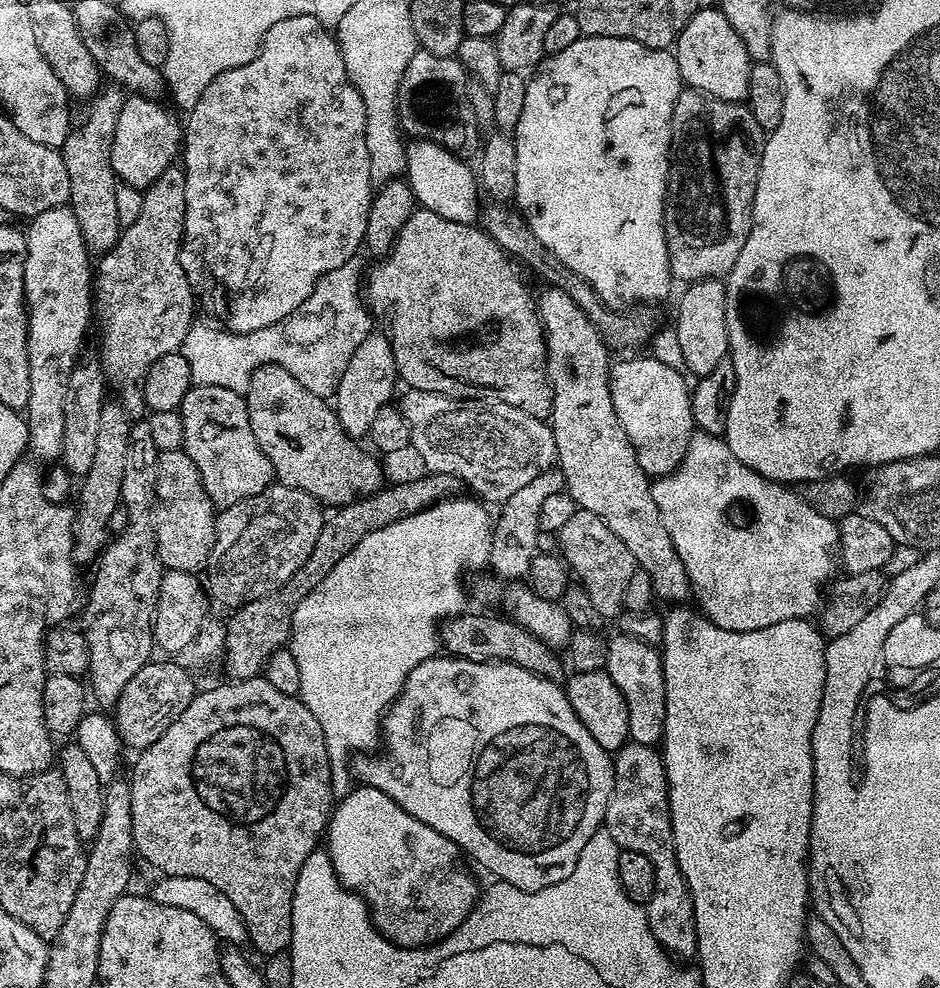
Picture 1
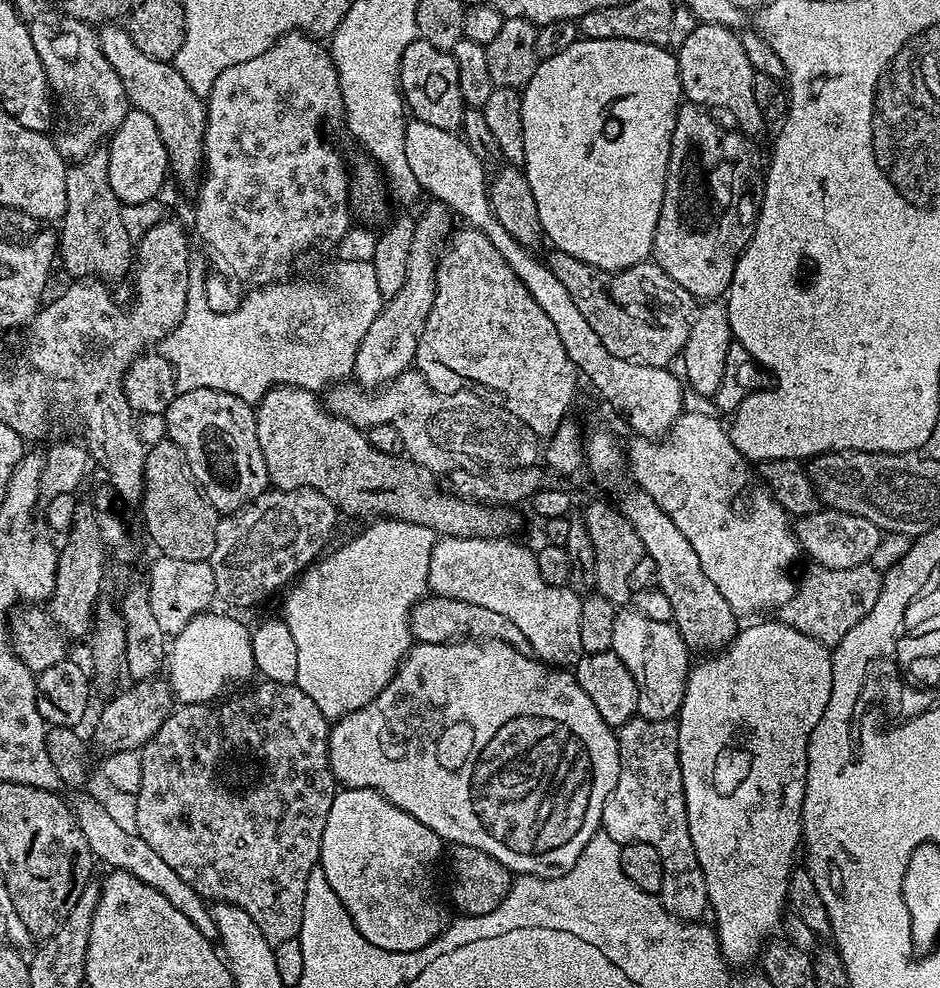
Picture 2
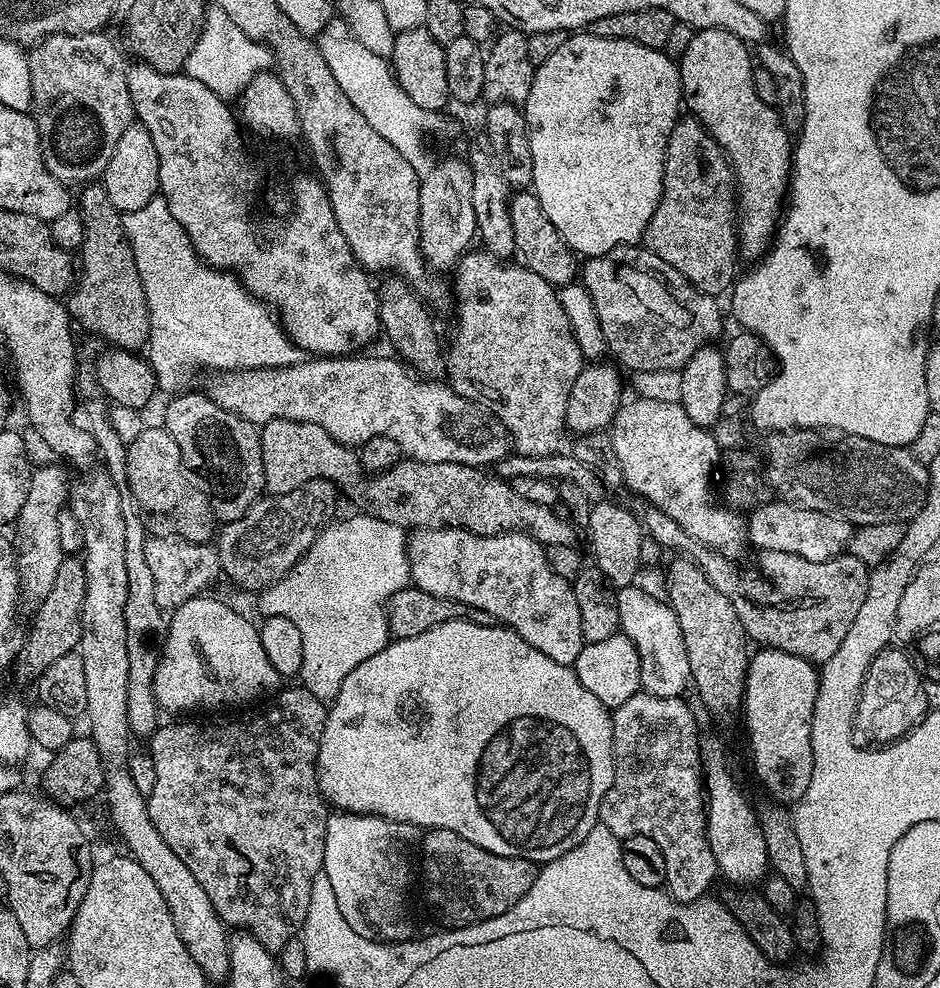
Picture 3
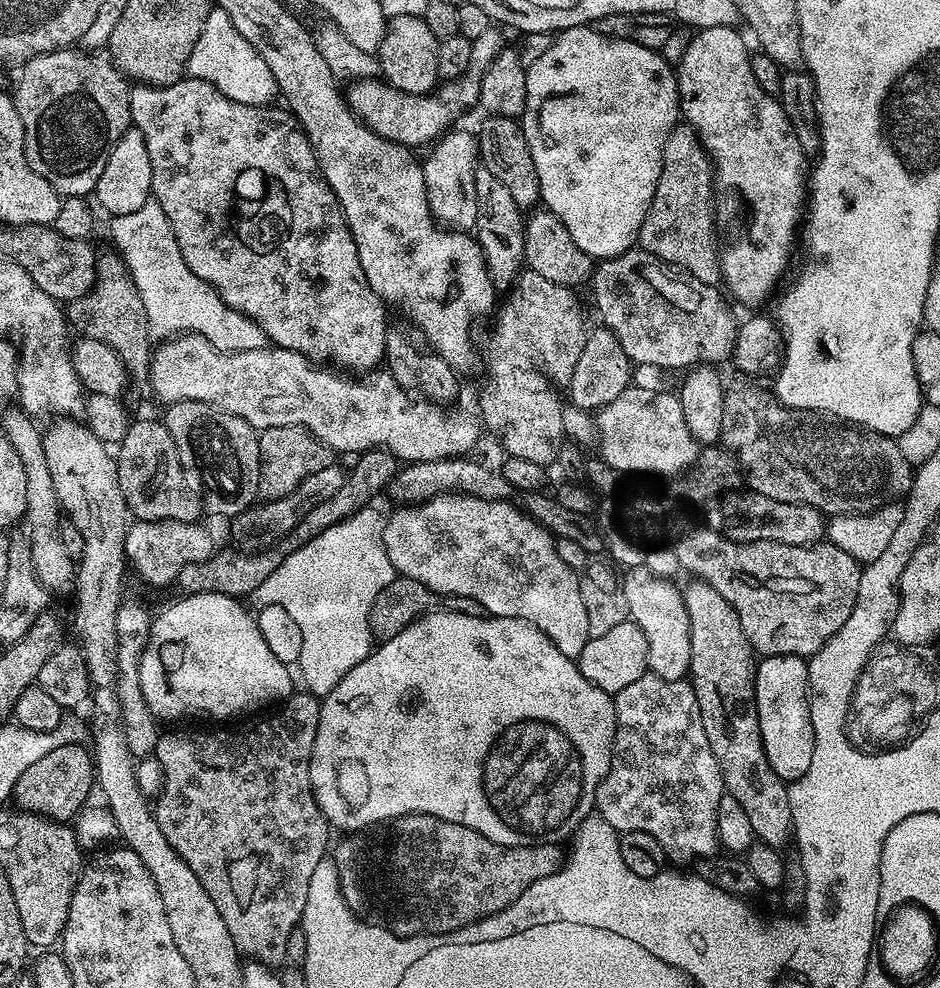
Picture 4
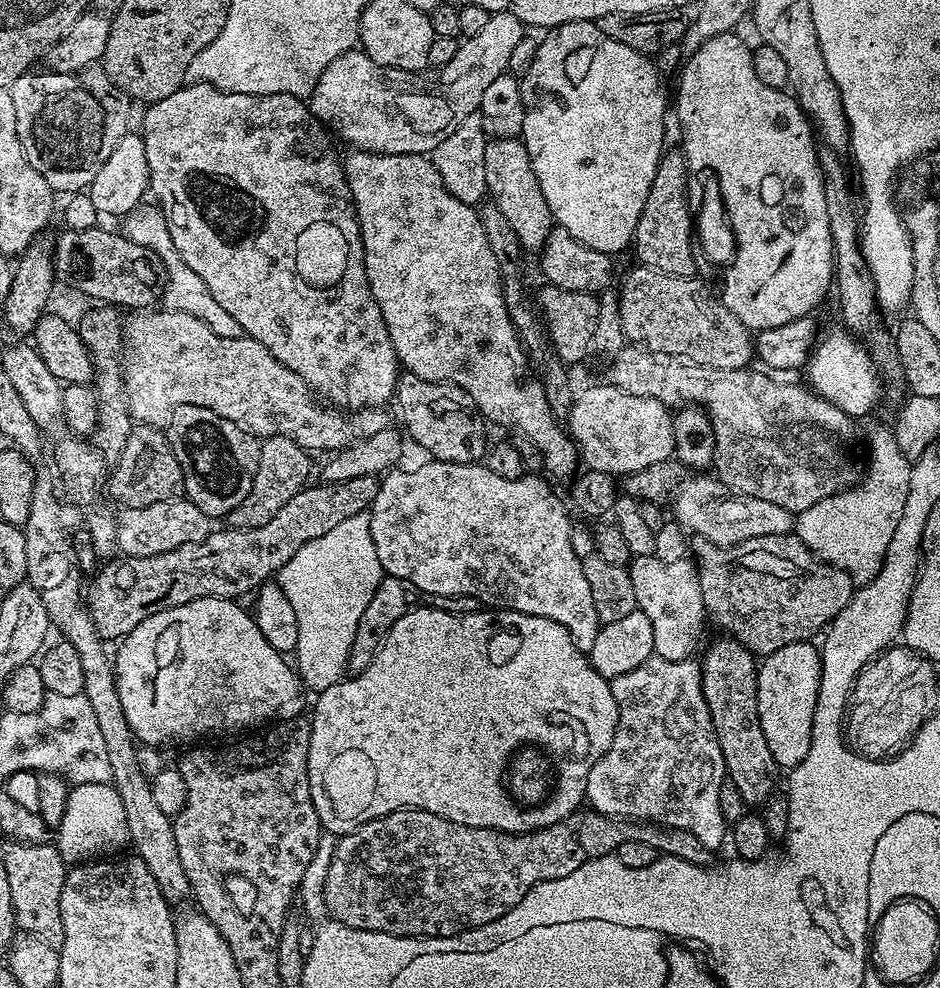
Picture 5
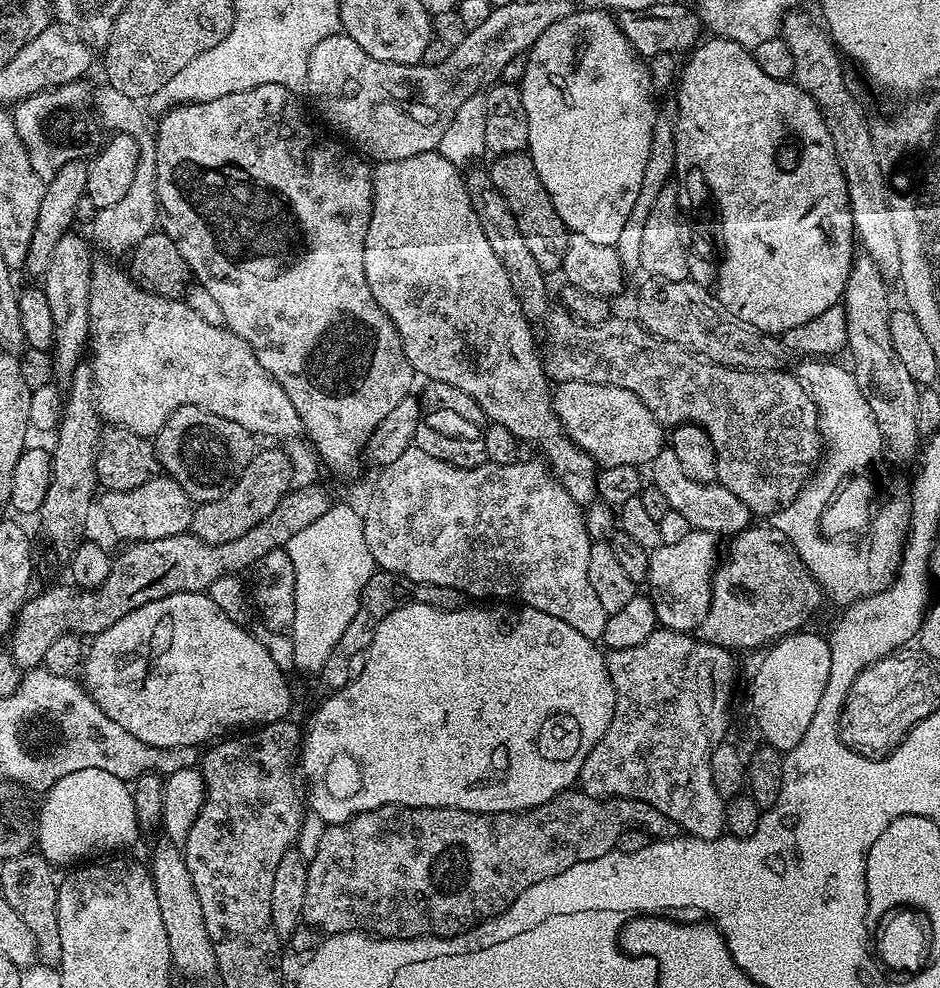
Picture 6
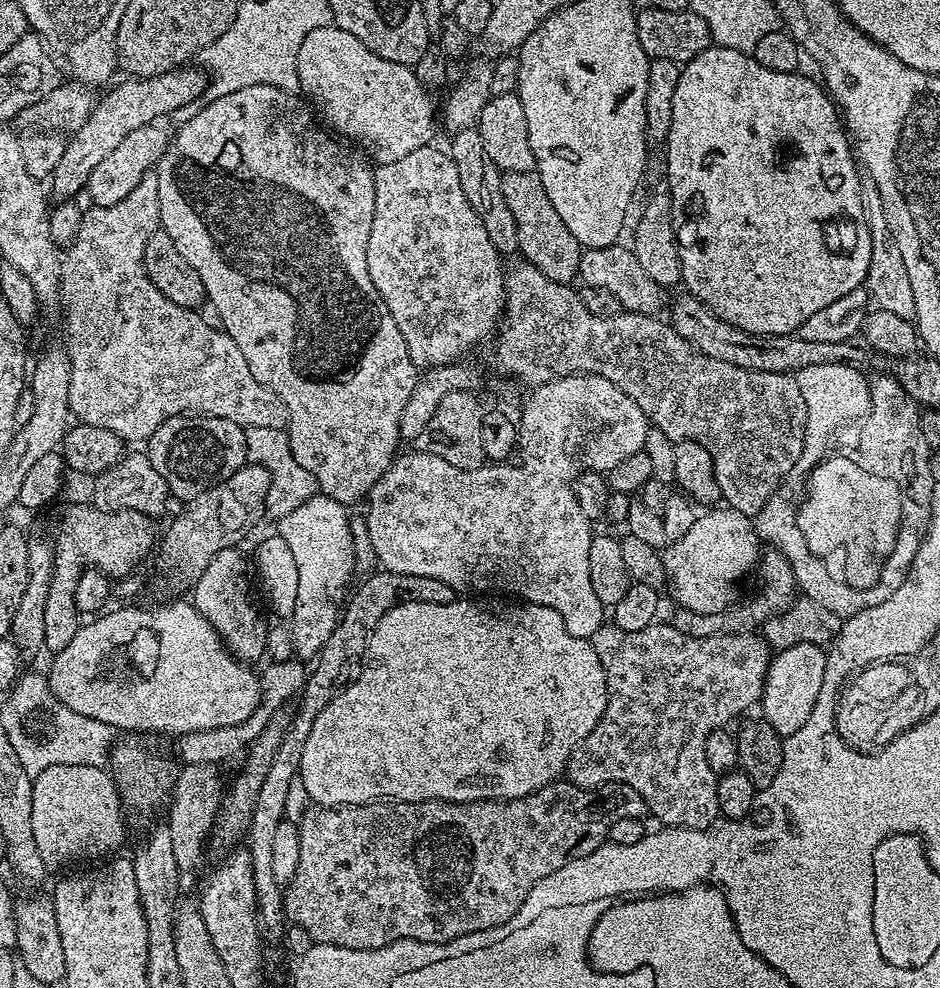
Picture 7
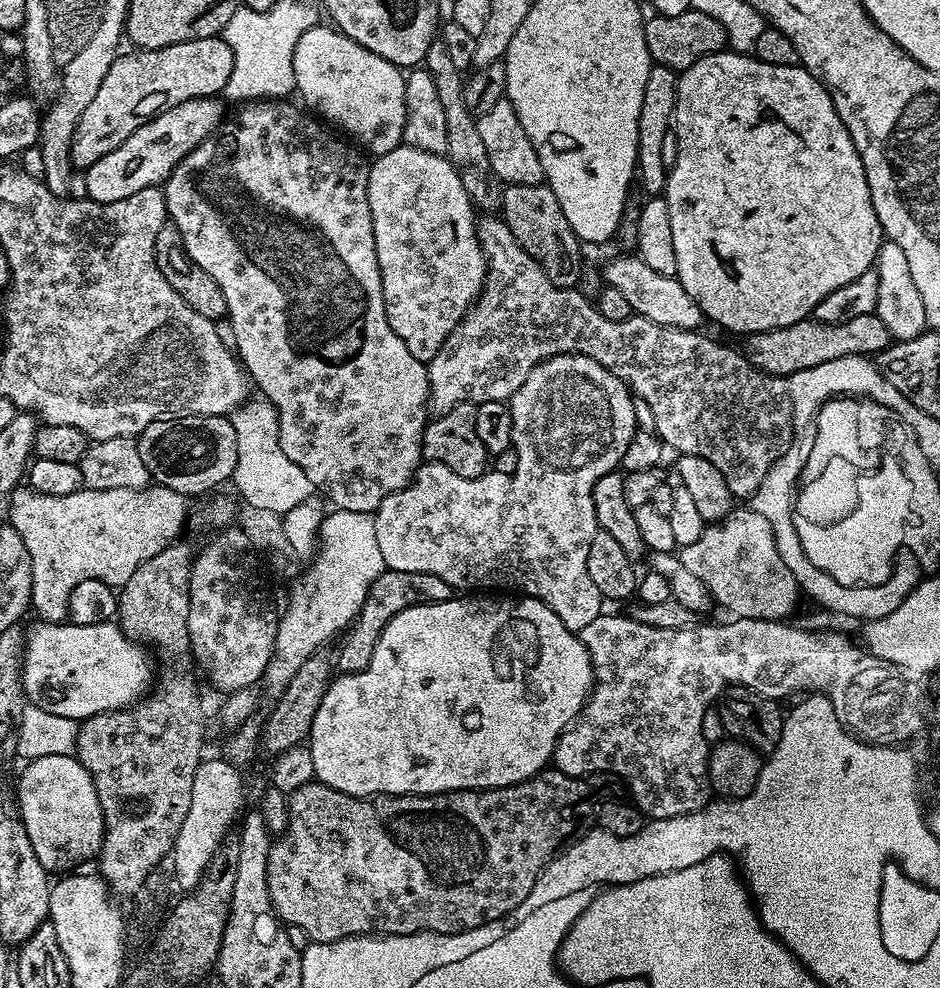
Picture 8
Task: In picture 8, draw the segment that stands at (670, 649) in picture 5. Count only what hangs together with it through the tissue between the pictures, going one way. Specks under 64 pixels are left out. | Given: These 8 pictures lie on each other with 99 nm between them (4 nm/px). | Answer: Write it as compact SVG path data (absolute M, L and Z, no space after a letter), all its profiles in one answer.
M751 506L733 507L727 518L709 523L701 537L681 547L678 555L682 566L706 586L713 601L733 612L733 617L787 621L796 603L802 600L800 583L786 570L786 562L778 554L770 522Z

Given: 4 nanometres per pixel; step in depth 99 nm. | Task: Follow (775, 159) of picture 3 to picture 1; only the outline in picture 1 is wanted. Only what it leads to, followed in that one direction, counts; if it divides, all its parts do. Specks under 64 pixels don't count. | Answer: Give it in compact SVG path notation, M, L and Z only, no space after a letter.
M701 7L700 12L690 18L689 24L679 29L674 41L674 55L681 81L687 87L723 100L740 102L747 97L753 61L746 54L746 46L742 46L742 38L734 34L734 26L726 22L726 14L722 14L719 7Z

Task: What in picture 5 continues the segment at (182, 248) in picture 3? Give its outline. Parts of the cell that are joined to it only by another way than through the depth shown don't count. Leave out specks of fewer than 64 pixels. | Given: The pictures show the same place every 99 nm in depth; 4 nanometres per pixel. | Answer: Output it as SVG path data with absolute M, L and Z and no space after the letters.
M141 203L140 207L123 217L122 232L130 242L134 242L138 246L146 246L151 252L158 254L158 258L163 262L166 277L162 297L163 307L169 312L194 314L194 318L206 322L206 326L210 326L210 330L214 330L214 334L218 334L222 338L241 336L238 322L234 322L234 318L230 318L230 314L226 314L226 310L222 310L222 306L218 306L218 302L214 302L214 294L210 294L210 290L206 290L206 282L202 282L202 278L198 278L198 274L194 274L194 270L190 270L190 266L186 266L186 262L182 262L178 250L174 250L174 242L170 238L170 230L164 213L155 203L148 203Z

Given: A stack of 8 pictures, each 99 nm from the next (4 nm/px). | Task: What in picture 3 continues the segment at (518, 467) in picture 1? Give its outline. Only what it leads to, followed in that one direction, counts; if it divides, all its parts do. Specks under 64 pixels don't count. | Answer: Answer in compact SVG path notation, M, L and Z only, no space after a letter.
M353 354L351 356L326 356L323 358L304 358L299 364L292 364L289 368L273 368L271 370L249 370L247 372L237 372L223 377L221 384L216 384L210 389L212 401L218 406L222 406L227 412L233 412L235 416L241 416L243 420L248 420L254 425L262 426L271 420L297 420L298 422L310 422L314 426L322 426L330 438L349 446L362 446L370 442L370 438L394 438L398 442L401 453L405 457L422 462L454 462L455 464L470 464L473 466L495 466L510 455L514 445L512 437L508 435L506 426L497 416L492 415L487 407L481 406L475 399L469 398L456 391L455 387L447 383L439 382L434 378L425 378L412 371L407 364L399 359L388 356L364 356L368 354Z

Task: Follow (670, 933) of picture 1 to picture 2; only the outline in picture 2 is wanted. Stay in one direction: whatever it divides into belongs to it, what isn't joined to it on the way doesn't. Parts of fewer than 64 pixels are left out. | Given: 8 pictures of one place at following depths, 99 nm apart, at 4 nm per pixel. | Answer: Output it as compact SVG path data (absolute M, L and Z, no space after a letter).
M639 714L618 730L620 769L618 782L602 806L600 827L614 842L646 842L662 858L660 905L680 920L696 922L709 911L706 878L690 842L686 818L686 798L682 790L682 770L678 760L676 724L672 720L643 720Z

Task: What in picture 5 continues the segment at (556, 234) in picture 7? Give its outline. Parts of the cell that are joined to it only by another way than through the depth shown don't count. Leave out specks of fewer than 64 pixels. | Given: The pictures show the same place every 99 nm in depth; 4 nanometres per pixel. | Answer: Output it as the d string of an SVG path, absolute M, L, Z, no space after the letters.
M489 139L486 146L486 186L487 195L493 196L494 205L516 233L521 249L528 251L529 248L533 254L539 253L550 238L554 221L550 206L546 206L546 198L542 195L542 186L538 186L523 139Z

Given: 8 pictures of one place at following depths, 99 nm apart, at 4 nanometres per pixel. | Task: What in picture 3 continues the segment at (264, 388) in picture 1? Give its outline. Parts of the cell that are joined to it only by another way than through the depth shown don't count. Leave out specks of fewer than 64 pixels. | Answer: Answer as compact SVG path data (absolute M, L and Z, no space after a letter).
M271 420L266 422L259 429L260 445L262 446L262 466L264 467L264 486L271 495L290 494L290 490L298 490L298 486L302 486L311 480L328 480L336 485L341 493L344 492L357 504L361 513L378 518L382 522L390 522L394 526L405 530L419 530L422 528L464 528L468 532L473 532L475 536L497 536L503 532L524 532L530 538L534 538L538 543L545 546L573 546L576 541L576 528L571 524L571 519L559 517L553 507L538 506L538 502L529 502L527 498L522 498L522 494L518 494L518 490L514 490L509 481L503 478L497 478L495 475L489 474L487 471L481 470L479 467L470 464L455 464L454 462L422 462L421 460L413 460L411 458L401 458L393 468L385 468L377 471L367 480L366 469L360 462L360 457L349 445L338 442L334 438L330 438L330 434L326 434L326 430L322 430L322 426L314 426L310 422L298 422L297 420Z

